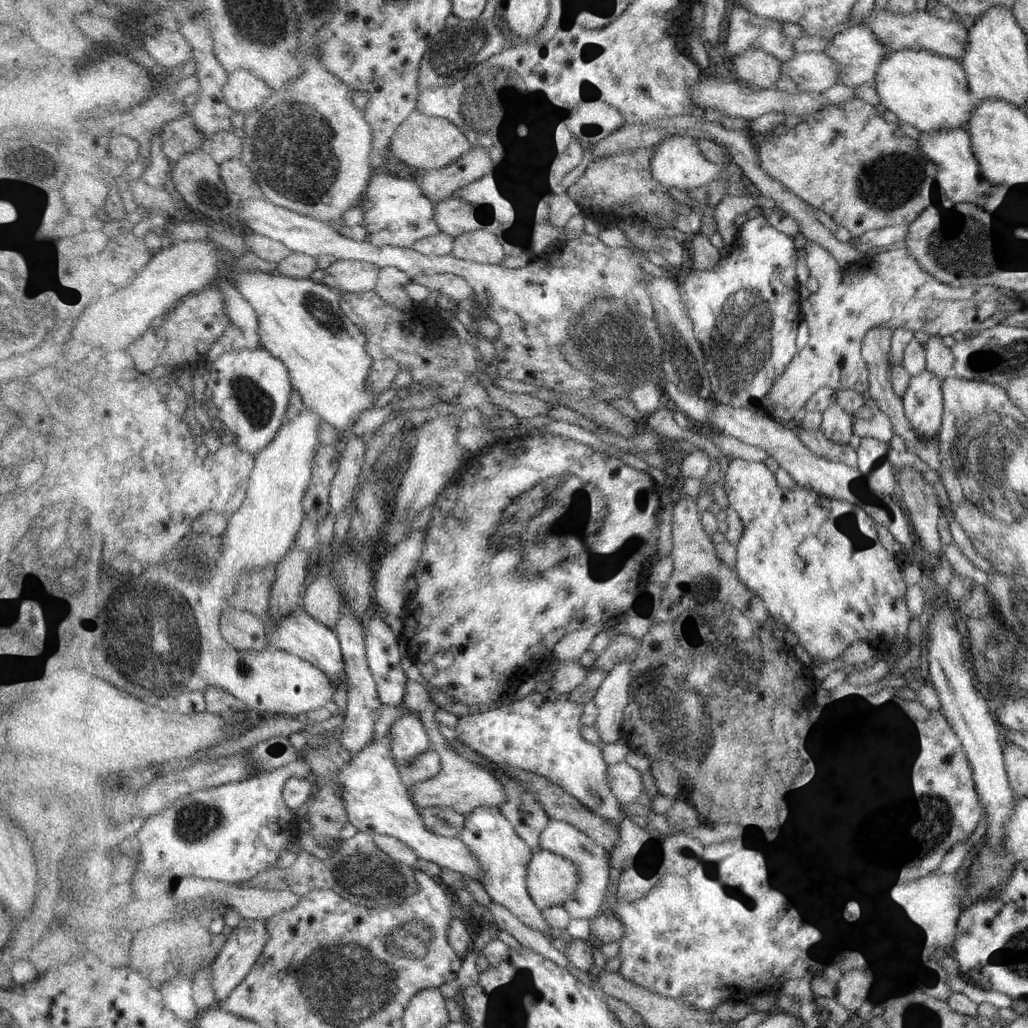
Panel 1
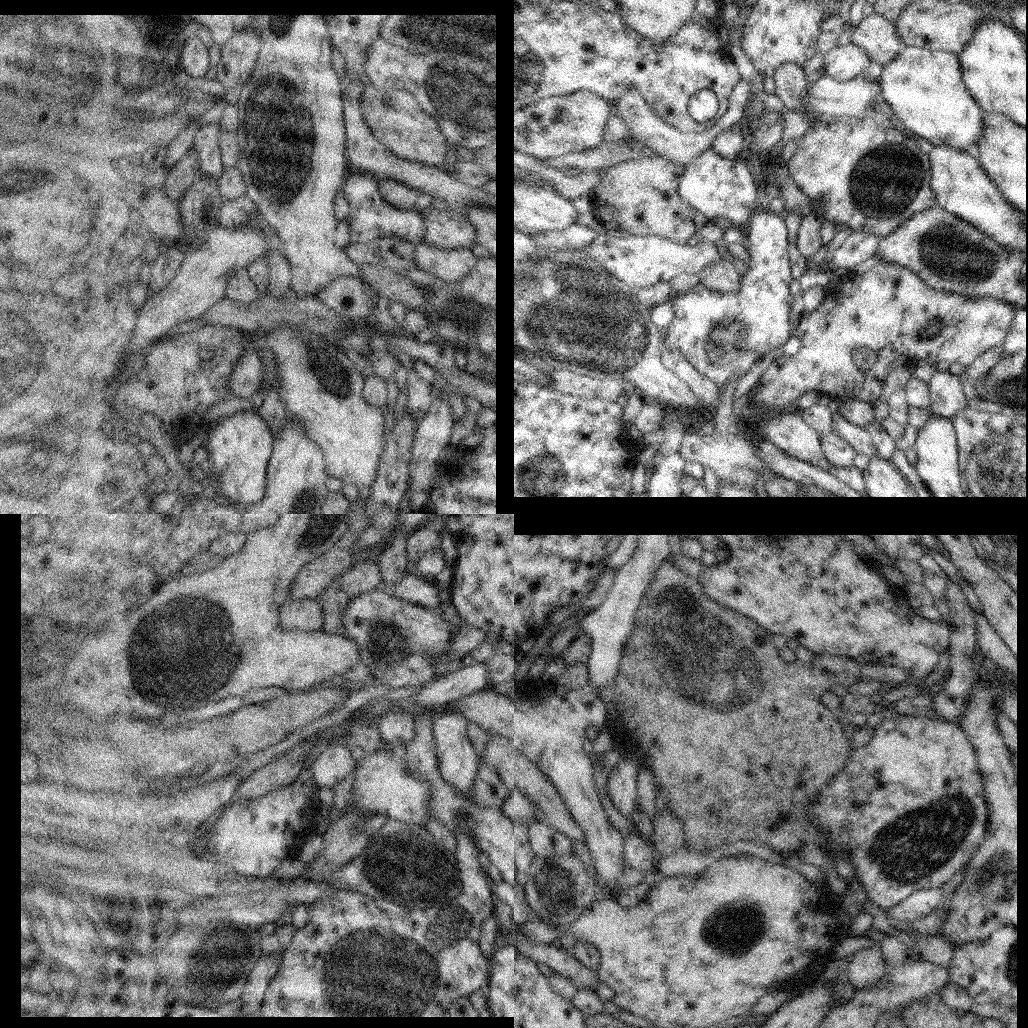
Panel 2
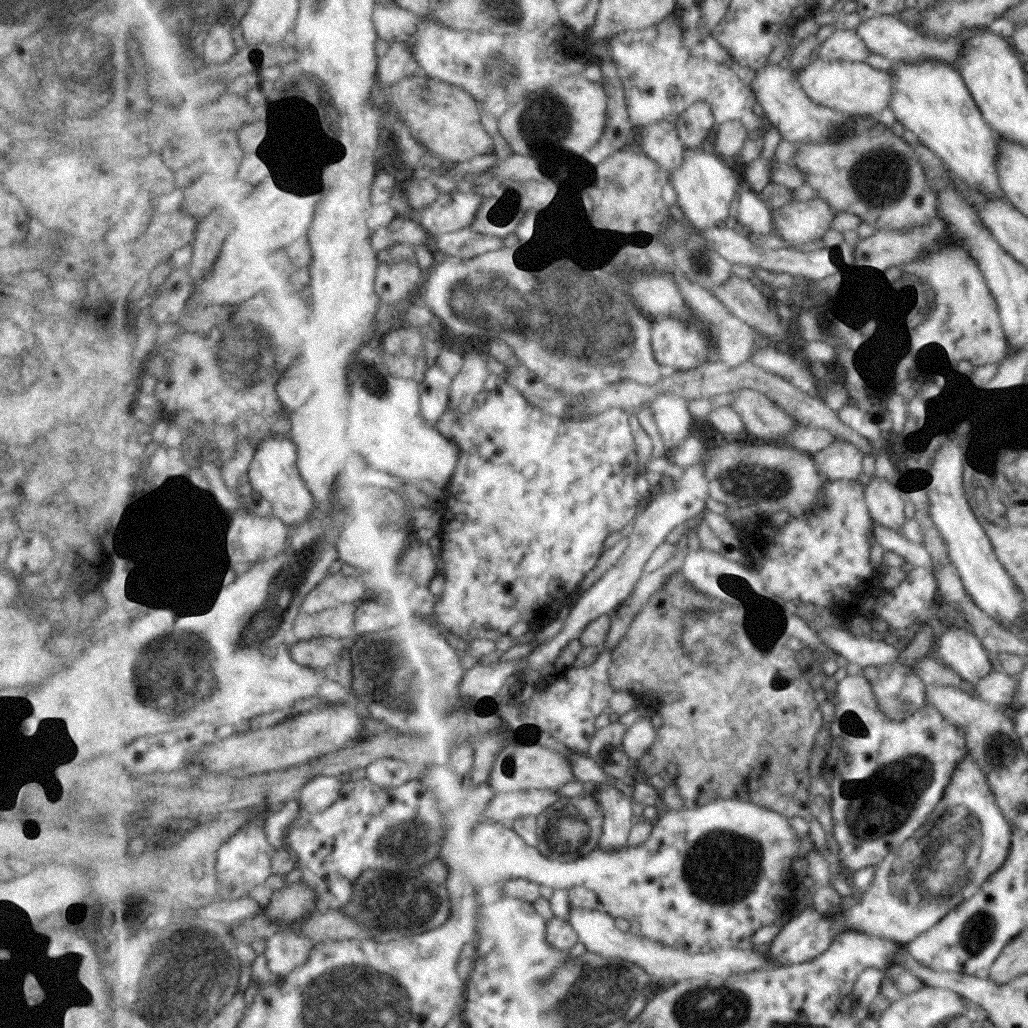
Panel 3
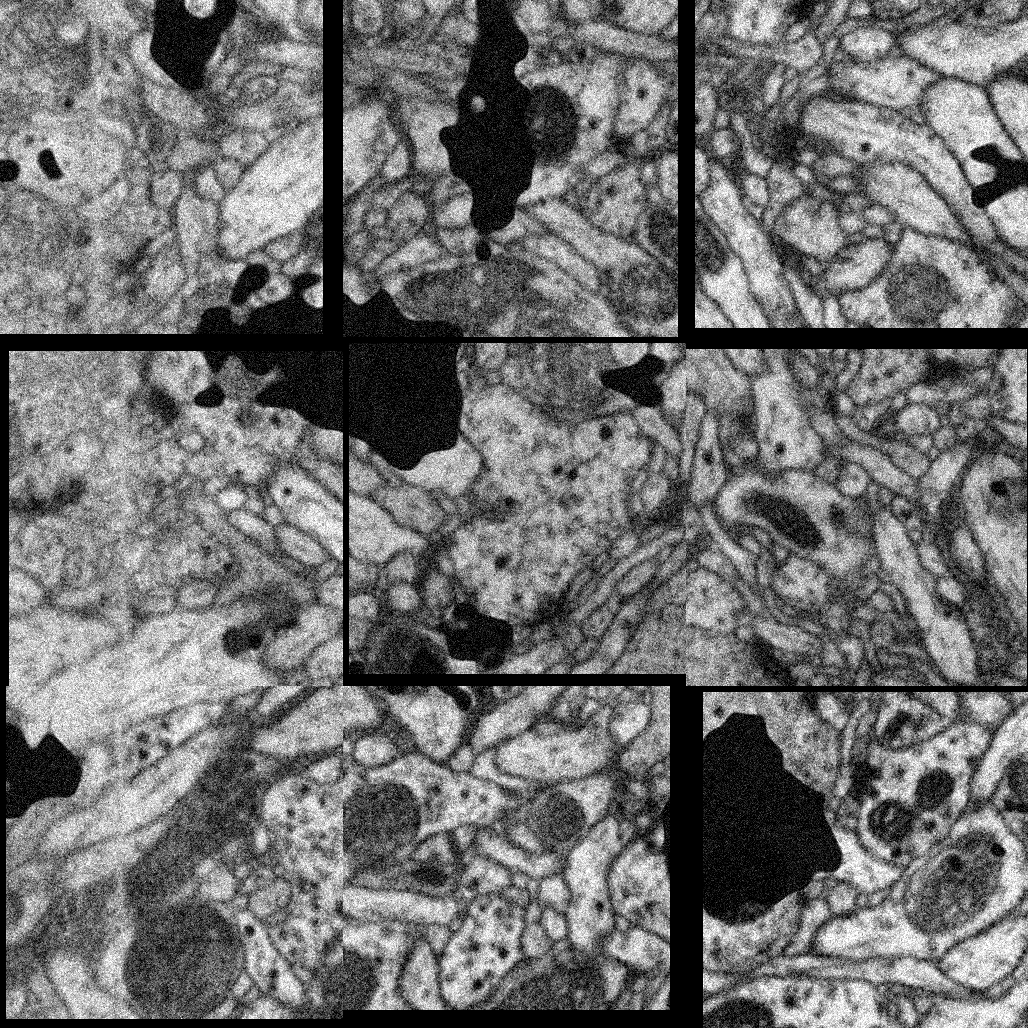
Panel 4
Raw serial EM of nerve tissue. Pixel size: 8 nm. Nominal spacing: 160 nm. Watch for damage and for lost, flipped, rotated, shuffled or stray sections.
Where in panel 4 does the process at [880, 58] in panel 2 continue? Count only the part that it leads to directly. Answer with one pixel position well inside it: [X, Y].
[977, 55]

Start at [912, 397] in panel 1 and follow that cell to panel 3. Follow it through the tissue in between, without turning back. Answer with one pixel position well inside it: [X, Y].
[988, 583]

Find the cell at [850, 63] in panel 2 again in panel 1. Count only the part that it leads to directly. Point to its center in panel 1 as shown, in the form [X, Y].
[817, 71]

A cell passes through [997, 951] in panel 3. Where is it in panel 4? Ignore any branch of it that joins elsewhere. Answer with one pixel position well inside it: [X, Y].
[981, 962]

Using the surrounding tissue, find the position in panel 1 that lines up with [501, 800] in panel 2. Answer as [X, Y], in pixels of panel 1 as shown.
[469, 824]

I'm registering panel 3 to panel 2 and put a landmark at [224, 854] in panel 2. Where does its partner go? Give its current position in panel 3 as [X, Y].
[204, 871]

